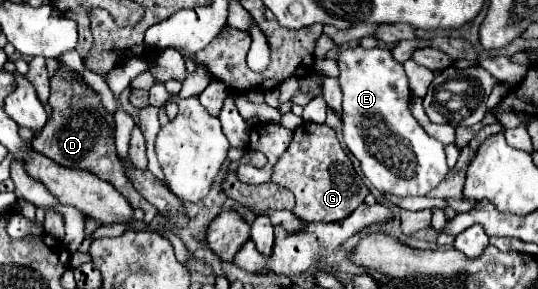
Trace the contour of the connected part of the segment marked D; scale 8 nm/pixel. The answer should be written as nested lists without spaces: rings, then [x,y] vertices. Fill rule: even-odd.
[[[60,64],[54,78],[50,79],[50,98],[48,104],[52,106],[52,114],[40,134],[34,136],[32,148],[50,160],[54,160],[60,166],[66,168],[80,168],[96,174],[98,178],[110,182],[118,188],[118,192],[130,202],[130,206],[136,210],[140,208],[144,212],[142,222],[150,222],[158,210],[150,206],[136,190],[132,190],[132,184],[128,184],[128,178],[124,178],[124,172],[120,170],[120,162],[116,162],[116,146],[114,138],[106,138],[106,134],[114,134],[114,118],[108,116],[100,104],[100,96],[74,96],[72,94],[72,82],[70,76],[74,72]]]

